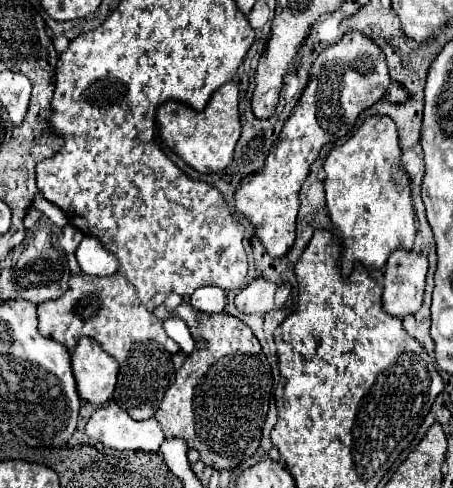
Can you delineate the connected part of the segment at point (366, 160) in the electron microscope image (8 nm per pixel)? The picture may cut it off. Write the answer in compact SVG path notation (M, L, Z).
M367 117L351 139L329 151L323 169L327 173L327 211L331 223L341 231L341 275L345 279L351 275L355 261L367 269L381 269L395 249L413 247L415 209L411 203L409 177L401 167L397 127L389 117Z

